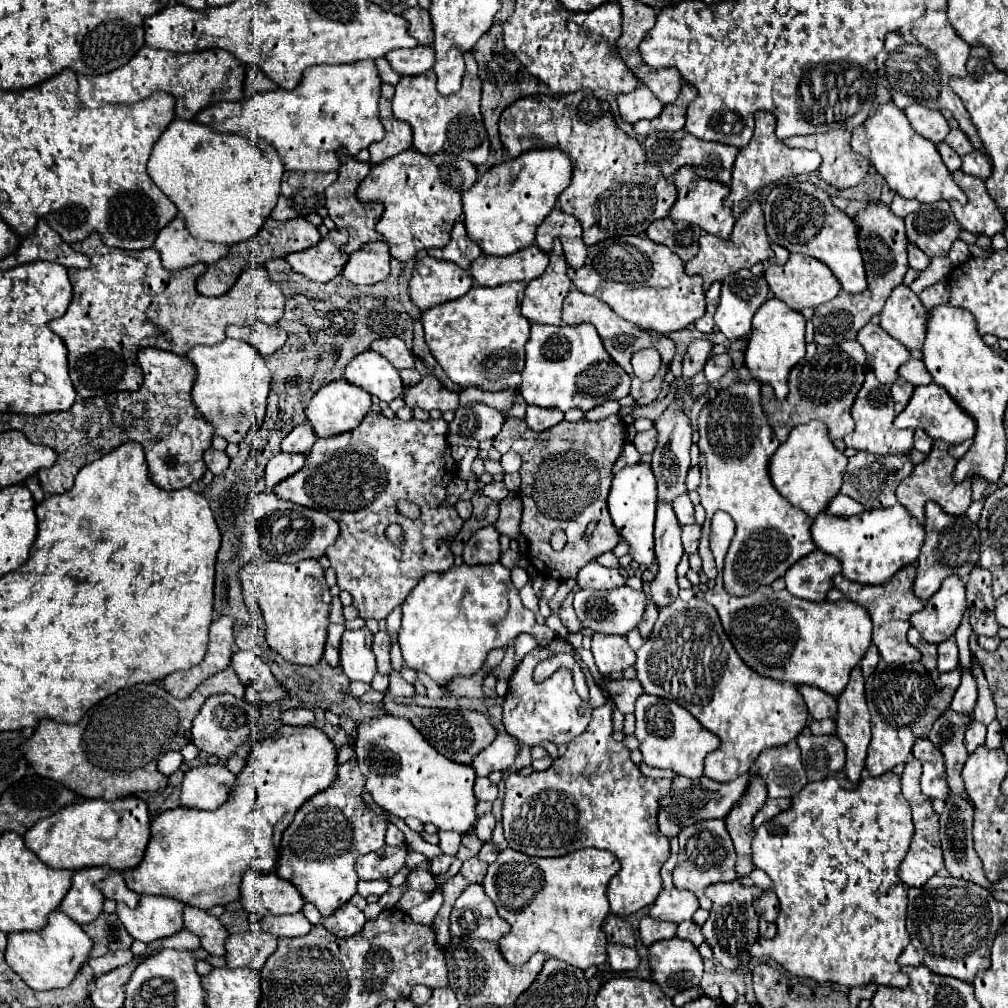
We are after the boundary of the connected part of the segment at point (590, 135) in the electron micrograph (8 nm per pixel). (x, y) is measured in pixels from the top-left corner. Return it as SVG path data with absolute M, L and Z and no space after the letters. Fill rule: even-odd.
M573 92L555 98L527 96L501 114L499 134L511 158L537 148L559 148L569 156L573 180L559 196L559 206L565 214L579 218L587 246L607 236L643 234L653 220L669 216L671 204L675 204L675 184L647 164L641 144L615 124L609 104L593 92Z

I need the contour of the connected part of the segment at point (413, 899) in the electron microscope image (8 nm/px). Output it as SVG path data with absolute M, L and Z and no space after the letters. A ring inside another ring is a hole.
M407 890L405 894L403 894L403 898L399 900L399 908L401 910L411 910L413 906L419 906L419 904L423 904L425 900L429 900L431 898L431 892L421 892L421 890Z

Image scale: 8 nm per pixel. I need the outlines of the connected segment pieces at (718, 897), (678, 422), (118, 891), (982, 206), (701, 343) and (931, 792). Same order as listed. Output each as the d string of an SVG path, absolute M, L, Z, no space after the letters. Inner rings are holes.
M739 880L713 884L705 892L713 900L713 908L711 908L711 914L709 914L707 922L701 926L701 930L703 930L703 936L705 936L707 944L715 952L715 960L727 970L735 970L735 968L739 968L739 966L743 966L751 960L747 950L759 938L759 930L757 930L759 916L755 914L753 900L759 898L761 892L763 890L757 888L757 886L745 888Z
M683 402L669 404L669 408L655 420L655 428L659 432L659 442L657 442L657 448L653 452L651 468L653 468L653 474L657 478L659 500L667 500L667 504L671 504L675 500L675 496L681 496L687 492L685 478L687 478L687 472L691 468L689 448L693 442L691 442L691 426L689 426L689 420L683 412Z
M109 872L109 876L105 880L101 880L97 886L103 892L103 896L109 900L125 902L129 908L137 908L137 904L139 904L141 896L131 892L131 888L127 888L121 872Z
M955 170L953 180L967 196L967 204L961 206L961 212L959 210L953 212L961 228L967 232L985 234L985 236L995 236L997 232L1003 232L1005 218L997 208L995 200L991 200L985 188L985 182L971 174L965 174L963 170Z
M703 338L692 341L682 365L682 379L686 380L703 370L713 344Z
M917 740L913 756L923 764L921 792L929 798L945 800L949 796L949 788L945 782L945 762L939 748L935 748L929 740Z

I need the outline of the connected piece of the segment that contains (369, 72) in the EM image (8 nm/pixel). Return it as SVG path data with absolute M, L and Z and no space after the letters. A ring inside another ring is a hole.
M363 60L343 66L315 66L303 72L303 80L293 90L279 88L273 92L259 92L253 98L241 102L219 102L211 108L201 110L195 120L213 128L215 132L233 132L249 140L269 142L281 156L285 171L337 172L341 166L337 150L341 146L347 148L349 156L355 156L363 148L369 148L373 142L379 142L385 136L385 130L379 122L379 90L381 80L374 60Z

